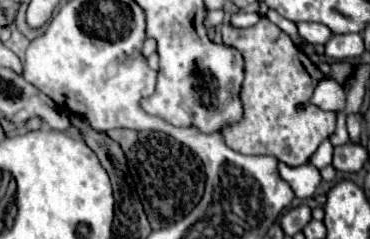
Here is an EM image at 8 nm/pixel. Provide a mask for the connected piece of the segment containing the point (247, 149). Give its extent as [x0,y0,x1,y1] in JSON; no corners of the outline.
[221,18,337,168]

